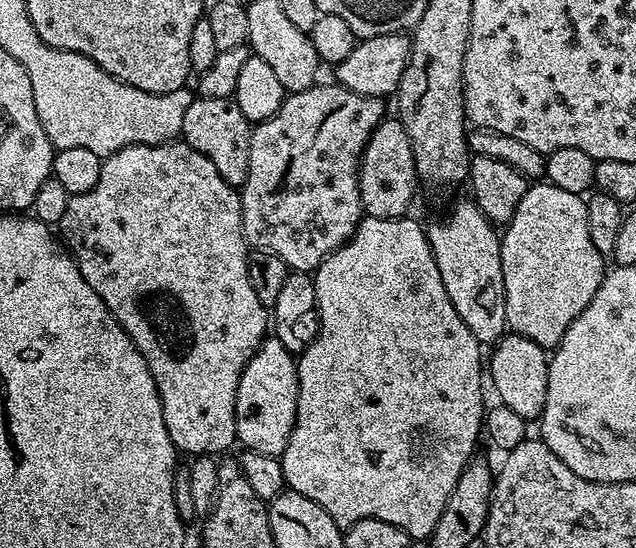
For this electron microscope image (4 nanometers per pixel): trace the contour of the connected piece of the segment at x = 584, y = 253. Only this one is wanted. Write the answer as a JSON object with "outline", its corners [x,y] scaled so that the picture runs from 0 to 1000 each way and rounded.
{"outline":[[[838,332],[821,367],[814,367],[808,396],[791,416],[786,429],[786,467],[796,527],[797,602],[840,622],[847,633],[873,637],[893,595],[915,573],[921,557],[928,557],[953,500],[951,467],[934,454],[934,440],[928,440],[928,418],[921,418],[920,365],[903,352],[890,352],[890,345],[877,345],[869,334]]]}

